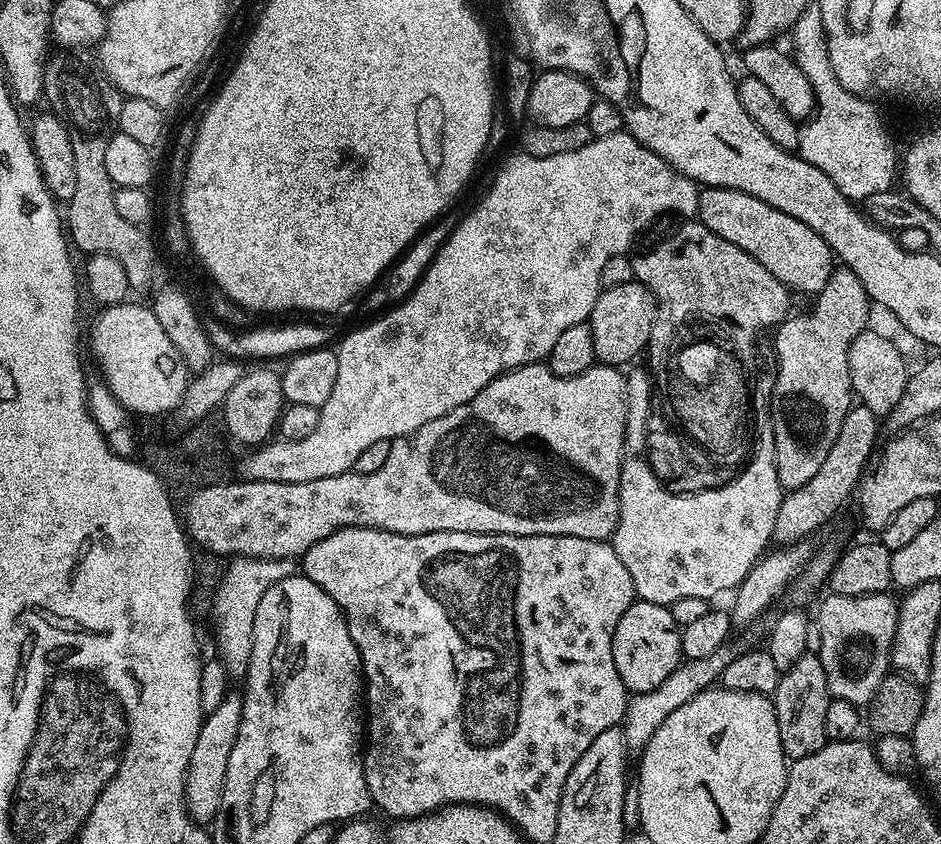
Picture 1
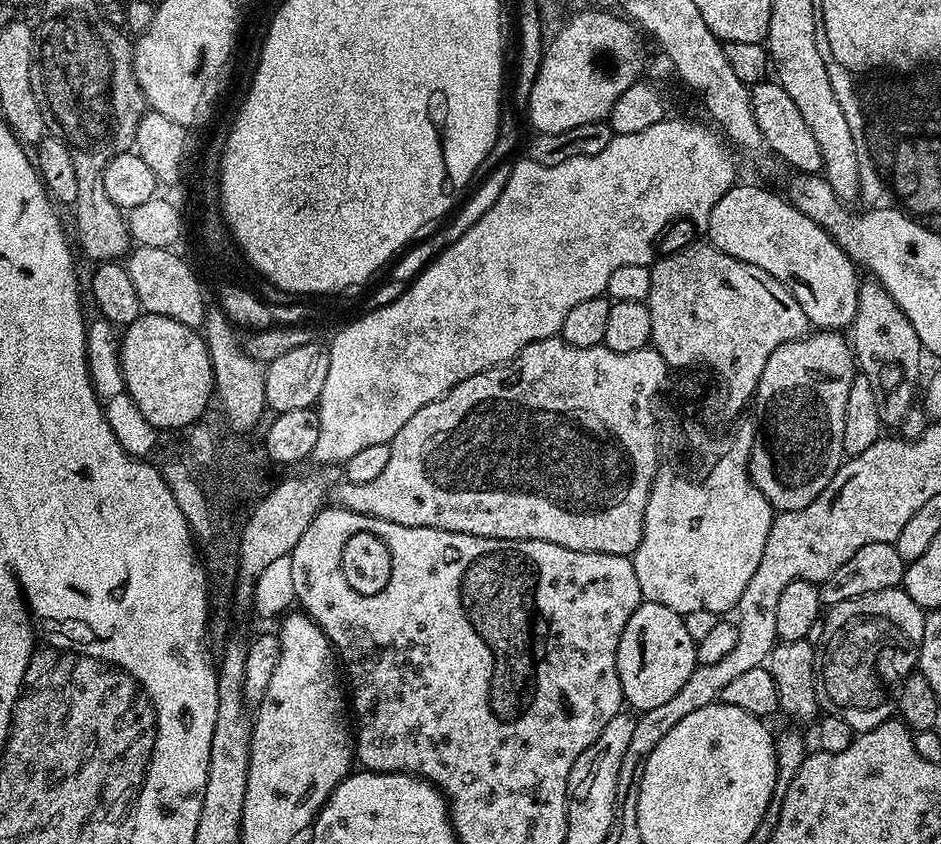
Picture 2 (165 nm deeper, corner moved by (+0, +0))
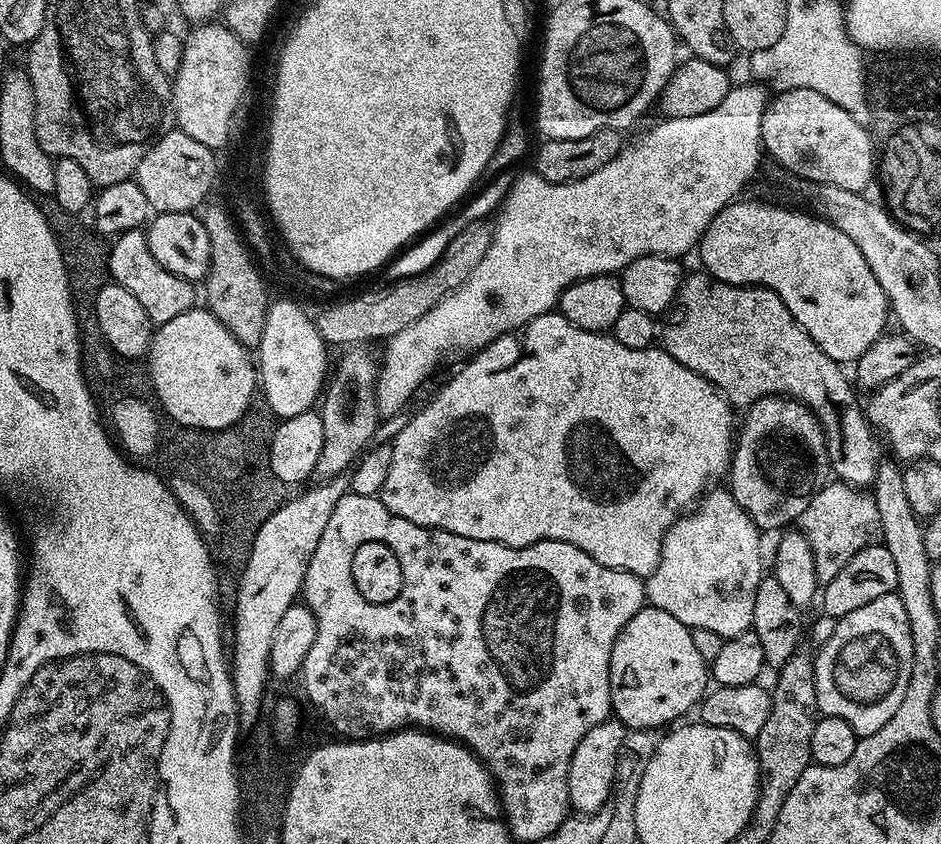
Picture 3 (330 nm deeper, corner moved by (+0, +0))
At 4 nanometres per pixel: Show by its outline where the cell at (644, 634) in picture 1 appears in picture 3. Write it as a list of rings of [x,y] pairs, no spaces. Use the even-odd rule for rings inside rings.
[[[645,606],[626,622],[610,654],[612,710],[615,719],[621,720],[625,729],[660,730],[675,725],[684,718],[679,716],[699,705],[709,688],[710,668],[694,646],[692,629],[678,622],[674,614]]]

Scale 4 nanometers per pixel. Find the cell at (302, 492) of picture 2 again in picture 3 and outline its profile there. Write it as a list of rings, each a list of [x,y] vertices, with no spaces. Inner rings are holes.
[[[352,346],[337,364],[335,361],[334,371],[327,381],[322,393],[322,403],[318,408],[322,418],[324,445],[315,471],[317,477],[345,475],[373,443],[372,435],[377,435],[376,379],[380,377],[380,369],[377,353],[375,356],[372,350],[368,346]]]

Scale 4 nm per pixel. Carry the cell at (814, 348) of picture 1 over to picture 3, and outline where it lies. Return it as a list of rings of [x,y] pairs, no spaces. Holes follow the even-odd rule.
[[[764,396],[750,405],[743,416],[744,425],[741,428],[739,425],[732,449],[732,463],[726,473],[727,487],[734,502],[746,510],[757,528],[787,529],[799,521],[802,510],[810,506],[810,498],[814,498],[814,494],[818,494],[818,490],[829,483],[828,439],[824,437],[816,415],[803,402],[793,400],[790,396]]]

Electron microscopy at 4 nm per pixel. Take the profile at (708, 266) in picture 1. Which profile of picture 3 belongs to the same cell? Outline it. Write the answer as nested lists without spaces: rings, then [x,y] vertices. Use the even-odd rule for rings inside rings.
[[[707,274],[699,275],[685,275],[674,303],[663,317],[664,324],[662,320],[659,325],[658,340],[664,351],[682,362],[682,366],[694,370],[694,374],[708,378],[728,403],[737,409],[747,409],[764,396],[790,396],[803,402],[816,415],[816,421],[828,439],[831,475],[854,488],[867,489],[876,478],[878,463],[876,442],[872,438],[874,430],[867,421],[861,401],[859,404],[852,393],[853,381],[844,377],[845,369],[840,361],[826,355],[822,346],[818,346],[814,338],[802,330],[790,310],[786,310],[786,302],[782,302],[774,290],[727,284]]]

